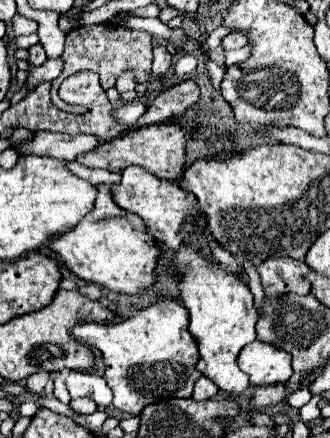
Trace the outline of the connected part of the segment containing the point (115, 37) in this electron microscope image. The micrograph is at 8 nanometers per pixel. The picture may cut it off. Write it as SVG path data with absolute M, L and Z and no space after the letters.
M117 24L81 26L81 28L75 28L75 30L67 32L65 50L63 50L63 56L61 58L65 60L65 68L63 68L63 74L51 82L51 100L53 100L53 104L59 110L75 112L77 114L77 106L69 106L69 104L65 104L59 98L59 94L57 94L59 84L67 76L71 76L75 72L81 72L81 70L91 70L91 72L99 74L99 82L101 82L101 88L103 90L113 88L117 76L121 72L125 72L125 70L133 70L137 82L151 80L151 62L153 62L151 34L149 32L143 32L143 30L131 30L131 28L125 28L125 26L117 26Z

